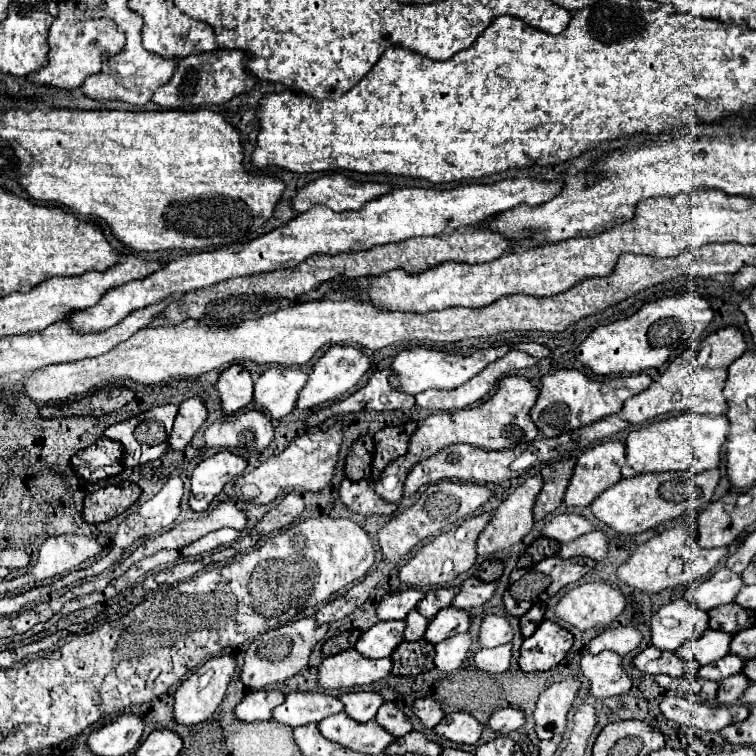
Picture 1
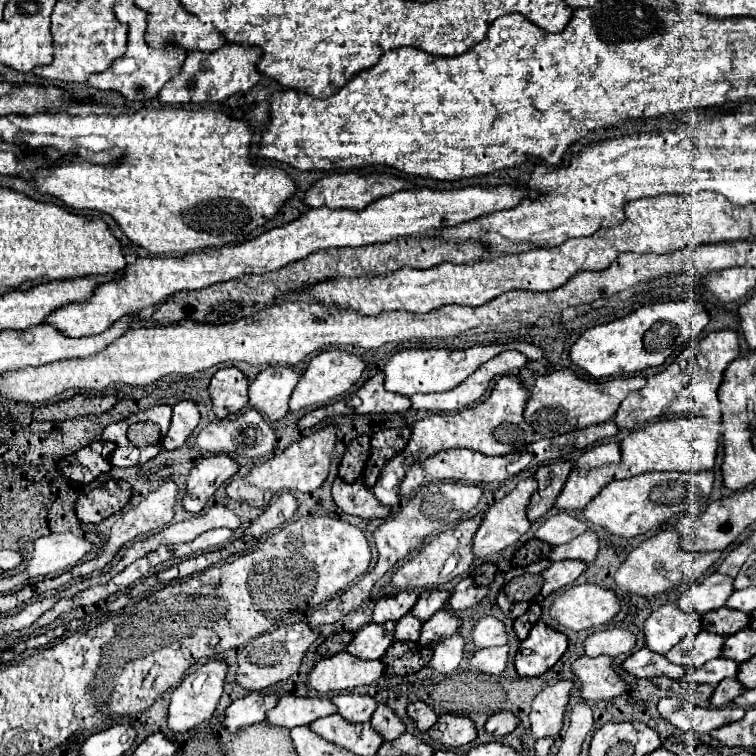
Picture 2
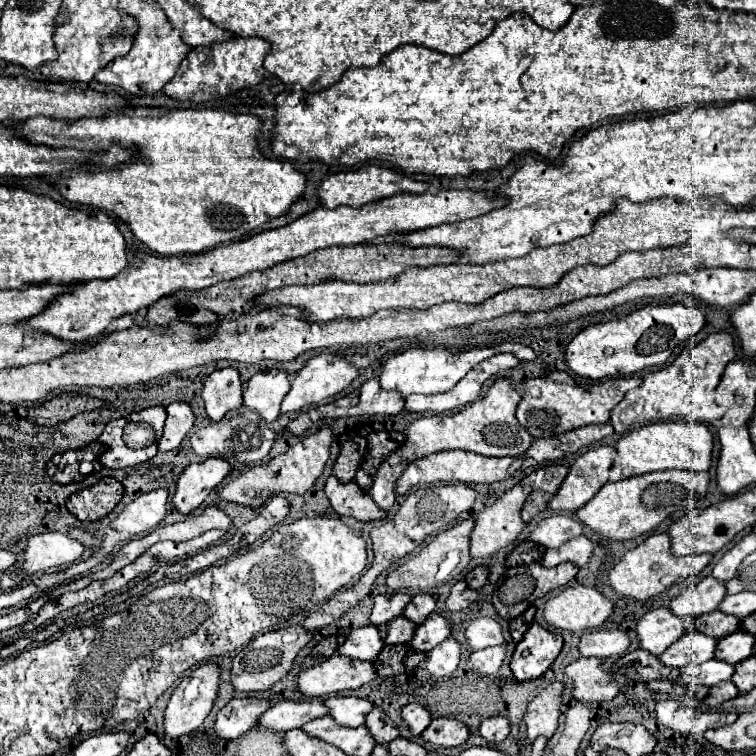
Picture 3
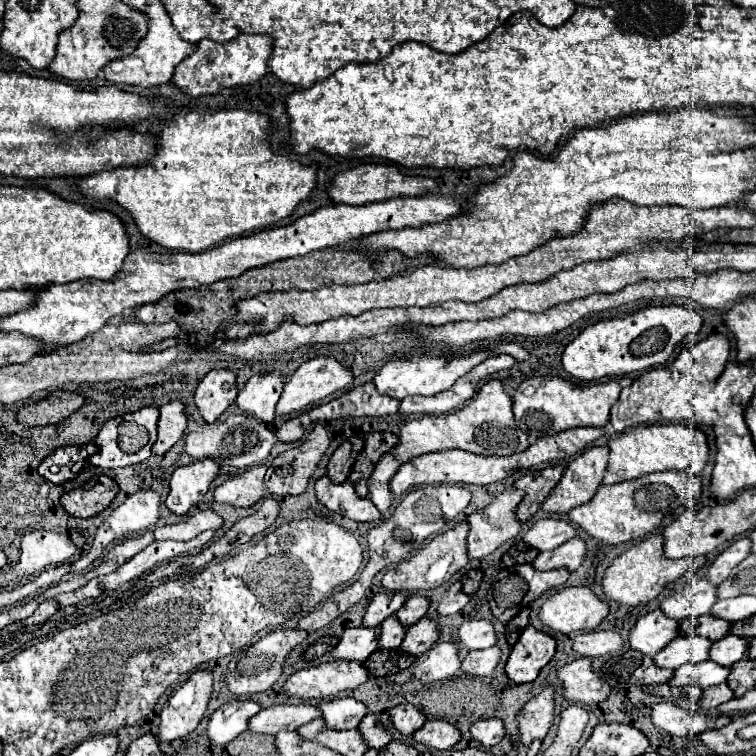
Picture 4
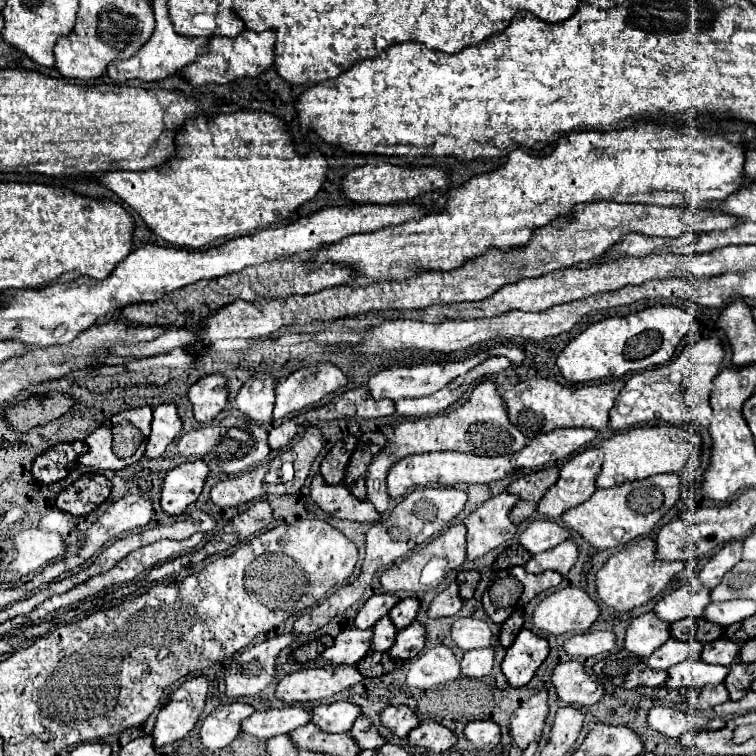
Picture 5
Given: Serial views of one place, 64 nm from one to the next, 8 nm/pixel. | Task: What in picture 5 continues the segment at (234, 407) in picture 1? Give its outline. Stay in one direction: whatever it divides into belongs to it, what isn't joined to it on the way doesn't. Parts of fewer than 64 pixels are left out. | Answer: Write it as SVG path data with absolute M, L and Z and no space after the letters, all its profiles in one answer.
M208 374L188 394L198 422L212 422L228 402L228 380L222 374Z

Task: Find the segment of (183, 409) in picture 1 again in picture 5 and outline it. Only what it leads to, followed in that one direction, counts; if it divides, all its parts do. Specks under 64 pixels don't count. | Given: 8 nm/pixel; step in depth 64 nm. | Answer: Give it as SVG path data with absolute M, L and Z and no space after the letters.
M160 404L154 408L152 420L152 436L146 442L146 456L158 458L166 450L166 446L180 434L182 420L178 416L176 404Z

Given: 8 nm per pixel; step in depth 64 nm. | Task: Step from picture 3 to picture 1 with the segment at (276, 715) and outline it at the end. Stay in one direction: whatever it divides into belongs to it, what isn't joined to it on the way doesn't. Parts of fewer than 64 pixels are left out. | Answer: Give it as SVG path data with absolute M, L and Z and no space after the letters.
M292 692L272 714L274 720L296 728L310 722L320 722L326 716L338 714L342 710L344 704L340 704L338 696L324 692Z

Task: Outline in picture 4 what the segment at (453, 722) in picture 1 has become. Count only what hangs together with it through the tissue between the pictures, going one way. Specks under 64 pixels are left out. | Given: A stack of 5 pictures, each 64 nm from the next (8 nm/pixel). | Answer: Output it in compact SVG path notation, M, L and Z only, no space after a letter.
M428 720L418 732L414 732L412 738L420 744L426 744L432 750L450 750L462 740L462 734L450 722Z

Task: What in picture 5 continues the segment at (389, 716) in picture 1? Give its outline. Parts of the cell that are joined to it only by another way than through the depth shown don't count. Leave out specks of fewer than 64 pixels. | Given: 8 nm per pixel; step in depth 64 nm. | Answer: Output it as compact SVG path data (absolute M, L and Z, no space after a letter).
M360 716L350 732L362 750L380 748L382 744L386 744L386 740L378 734L378 730L372 726L372 722L366 716Z

